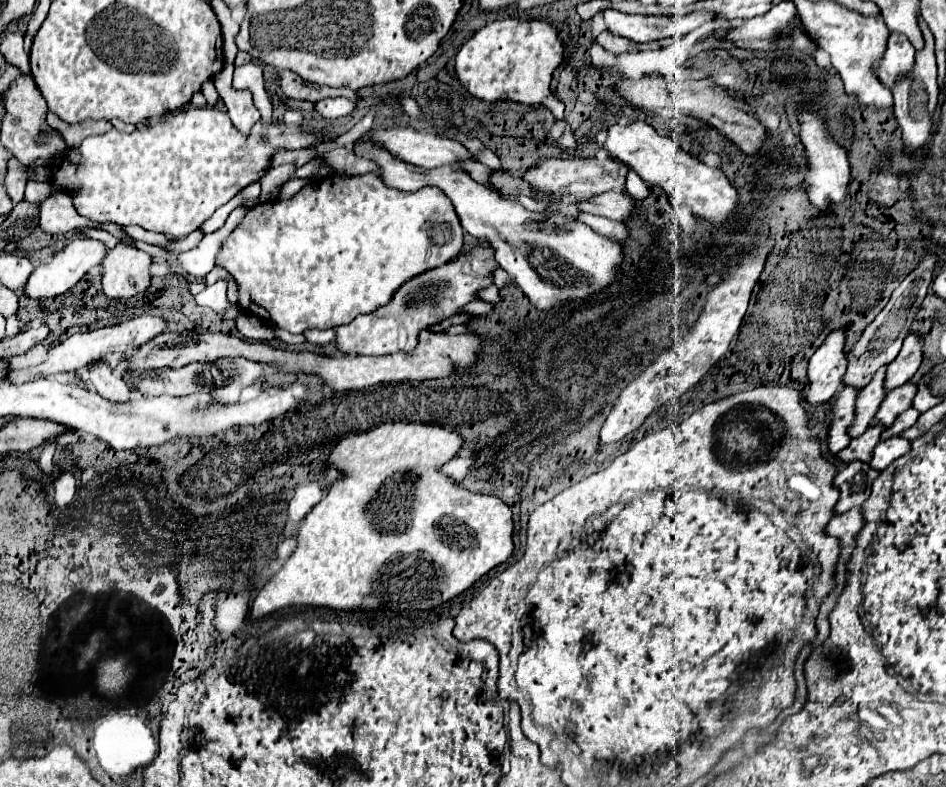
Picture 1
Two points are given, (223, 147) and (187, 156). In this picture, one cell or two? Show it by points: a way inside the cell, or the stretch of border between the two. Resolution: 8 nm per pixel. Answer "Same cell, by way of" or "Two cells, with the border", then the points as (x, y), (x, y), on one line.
Same cell, by way of (205, 153)

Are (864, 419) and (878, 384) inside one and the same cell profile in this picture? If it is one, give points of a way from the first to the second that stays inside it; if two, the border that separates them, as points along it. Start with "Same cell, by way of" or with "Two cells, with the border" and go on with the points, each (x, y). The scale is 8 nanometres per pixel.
Same cell, by way of (874, 398)

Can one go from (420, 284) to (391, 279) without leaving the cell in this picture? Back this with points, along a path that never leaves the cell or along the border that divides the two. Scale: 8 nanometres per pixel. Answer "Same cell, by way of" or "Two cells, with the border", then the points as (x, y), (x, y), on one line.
Two cells, with the border (370, 313), (386, 305), (391, 300), (393, 293), (403, 283), (406, 283), (406, 280), (411, 279), (412, 276), (435, 267), (440, 267), (452, 260)

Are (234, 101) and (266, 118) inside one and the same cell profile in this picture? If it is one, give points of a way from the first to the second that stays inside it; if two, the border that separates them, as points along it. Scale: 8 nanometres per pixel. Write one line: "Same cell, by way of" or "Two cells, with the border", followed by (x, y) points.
Two cells, with the border (234, 67), (232, 88), (250, 91), (255, 107), (261, 113), (260, 121)

